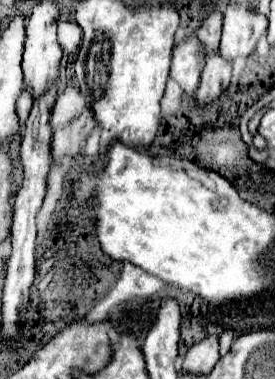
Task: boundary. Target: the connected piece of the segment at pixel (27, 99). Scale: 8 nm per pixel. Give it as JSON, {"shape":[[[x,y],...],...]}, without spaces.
{"shape":[[[27,87],[23,89],[23,95],[19,95],[19,103],[17,103],[17,111],[19,111],[19,129],[23,129],[23,123],[29,117],[29,109],[31,109],[31,91],[27,91]]]}

